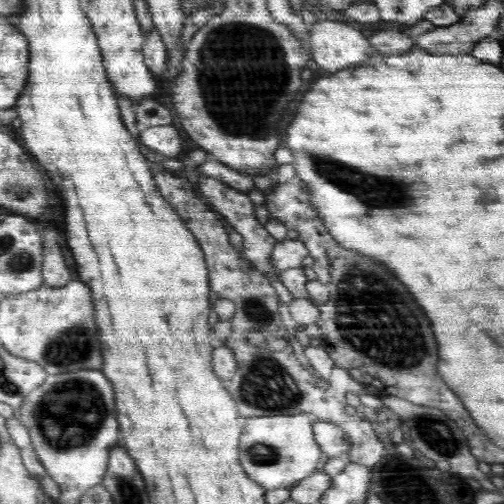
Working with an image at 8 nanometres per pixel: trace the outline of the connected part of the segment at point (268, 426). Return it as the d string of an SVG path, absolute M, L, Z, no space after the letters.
M310 413L256 416L246 418L240 442L240 462L248 476L266 490L291 488L303 478L316 472L316 464L323 453L316 443L312 427L315 418Z

